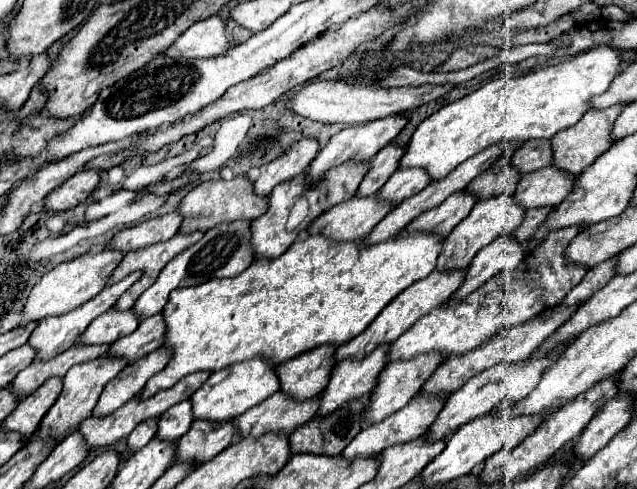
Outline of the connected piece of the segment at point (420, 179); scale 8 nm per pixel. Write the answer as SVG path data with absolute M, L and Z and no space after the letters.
M399 168L379 190L379 198L401 204L405 198L417 194L429 184L429 174L423 168Z

